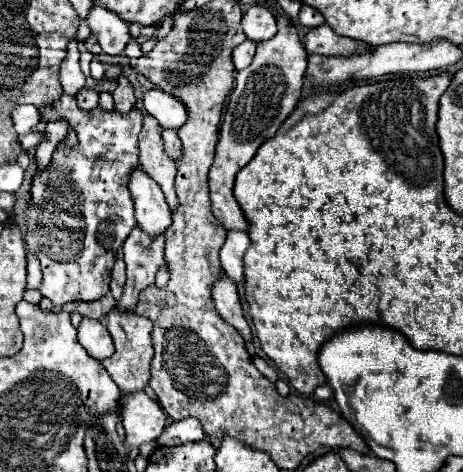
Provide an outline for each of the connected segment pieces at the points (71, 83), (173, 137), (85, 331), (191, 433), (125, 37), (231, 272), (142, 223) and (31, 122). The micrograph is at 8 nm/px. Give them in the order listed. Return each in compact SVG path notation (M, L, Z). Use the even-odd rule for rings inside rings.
M74 36L68 42L66 58L60 64L60 84L62 84L62 90L66 94L74 94L74 96L78 94L78 90L82 90L86 86L86 76L82 74L82 70L78 66L78 60L80 60L80 50L78 50L78 38Z
M162 130L162 140L164 140L164 146L166 146L166 154L172 160L180 160L182 144L180 144L180 138L178 138L176 130Z
M84 318L82 324L78 326L78 342L96 360L104 360L114 354L114 344L112 344L110 332L106 330L106 326L100 320Z
M184 418L178 422L172 422L164 428L164 432L158 436L160 446L178 446L186 442L198 442L204 438L204 430L200 420Z
M94 6L88 14L88 24L92 28L92 34L98 38L104 54L122 54L126 44L132 40L128 24L114 12Z
M228 230L226 234L226 242L220 250L220 262L224 272L234 280L234 282L242 282L244 280L244 272L242 272L242 256L246 252L250 244L250 238L246 232L242 230Z
M138 168L130 176L130 192L136 204L138 228L152 238L160 236L172 224L172 216L158 184L154 184L154 180L150 180Z
M14 106L12 120L18 134L28 134L40 122L40 112L36 106Z

